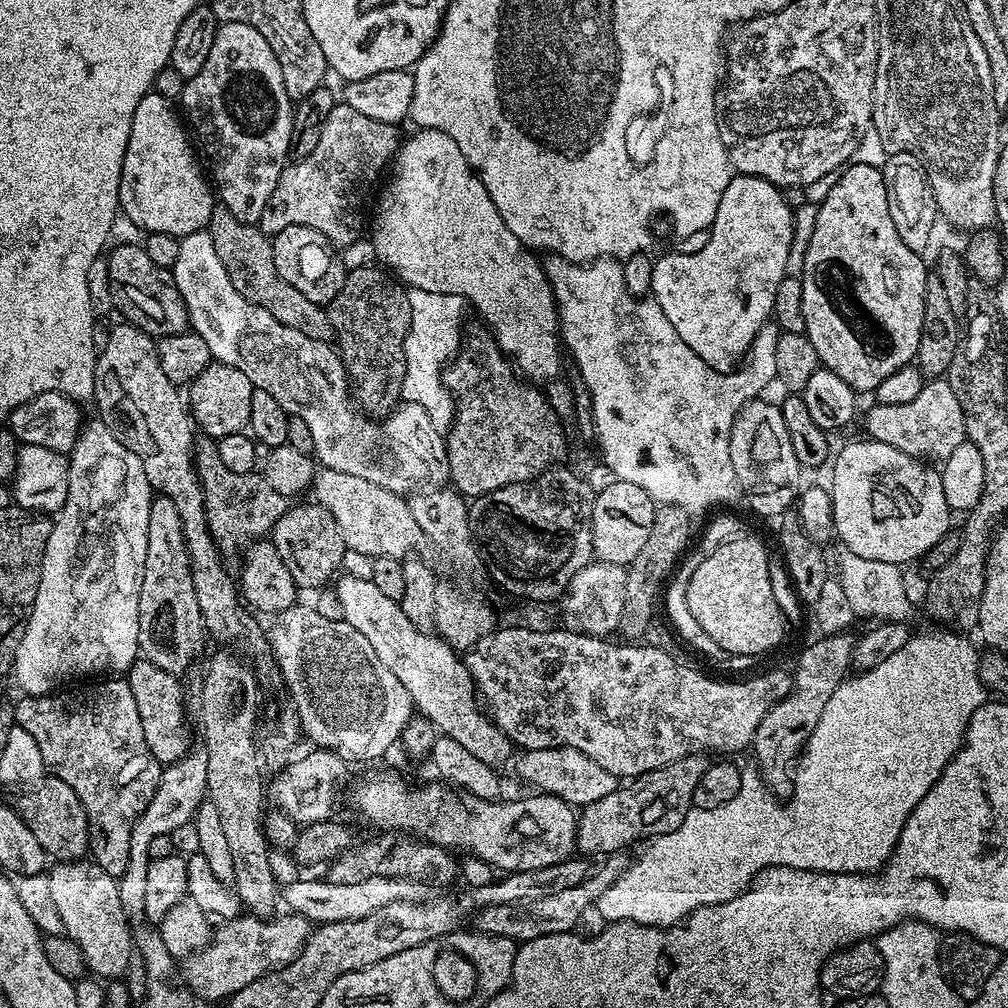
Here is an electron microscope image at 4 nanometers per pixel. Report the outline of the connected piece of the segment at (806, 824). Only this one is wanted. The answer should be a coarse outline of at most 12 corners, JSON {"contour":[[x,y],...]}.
{"contour":[[951,630],[830,694],[596,899],[670,928],[766,868],[883,869],[986,702]]}

